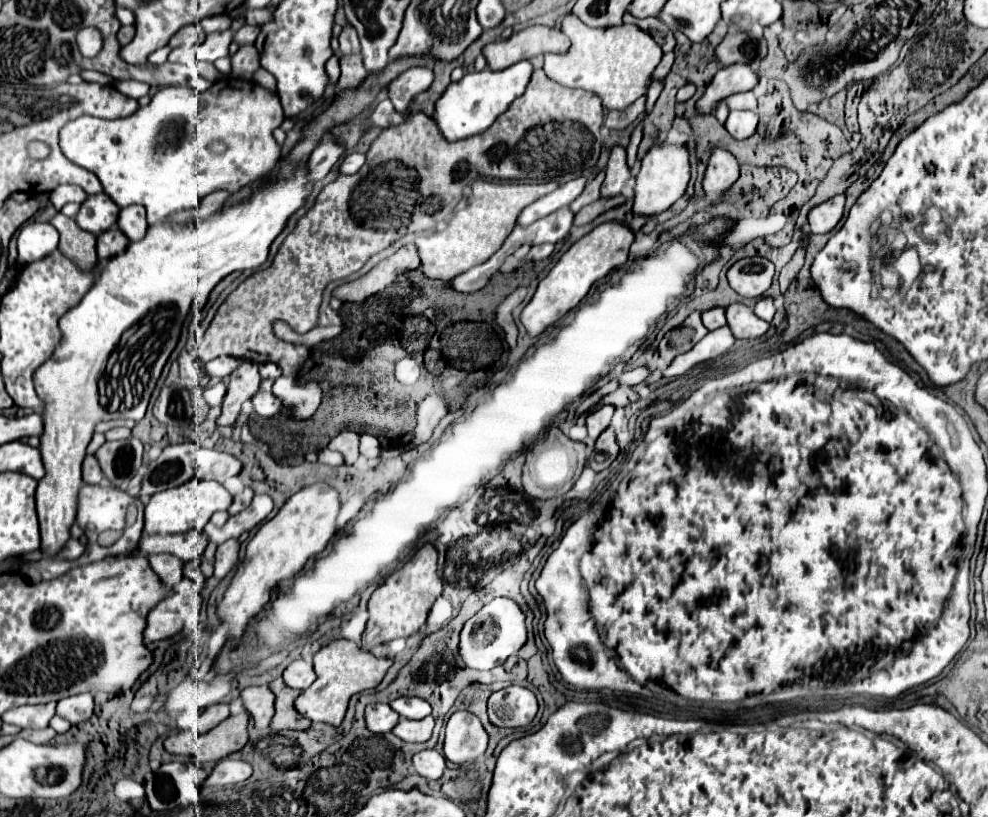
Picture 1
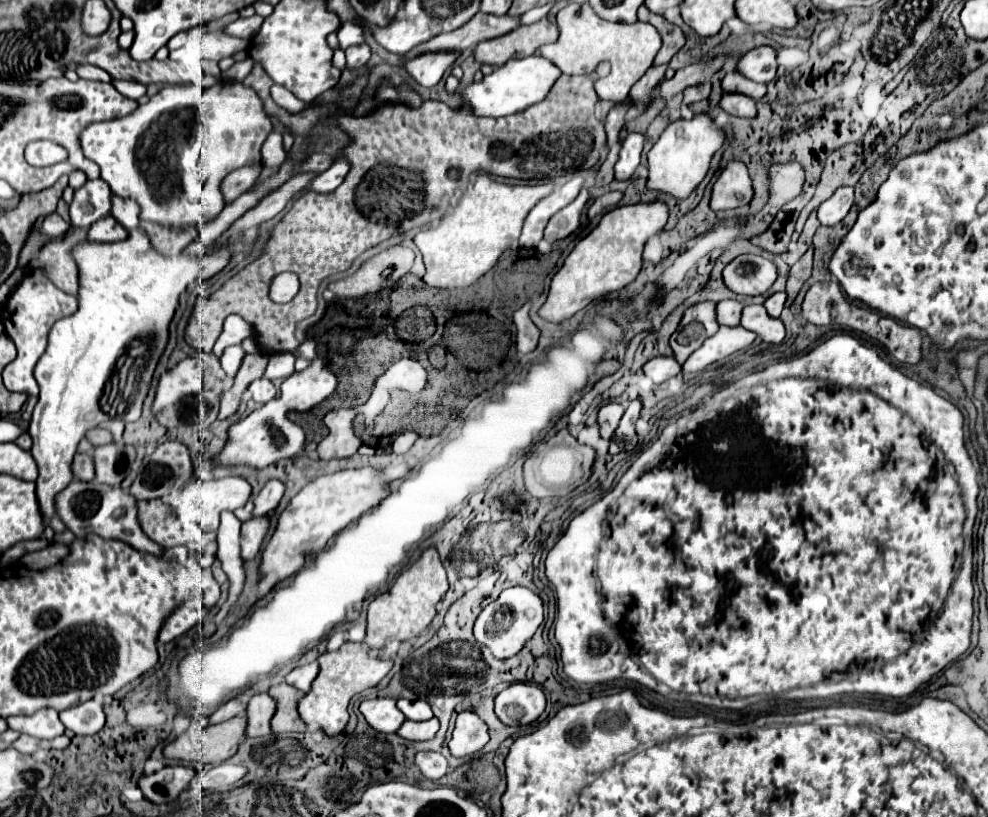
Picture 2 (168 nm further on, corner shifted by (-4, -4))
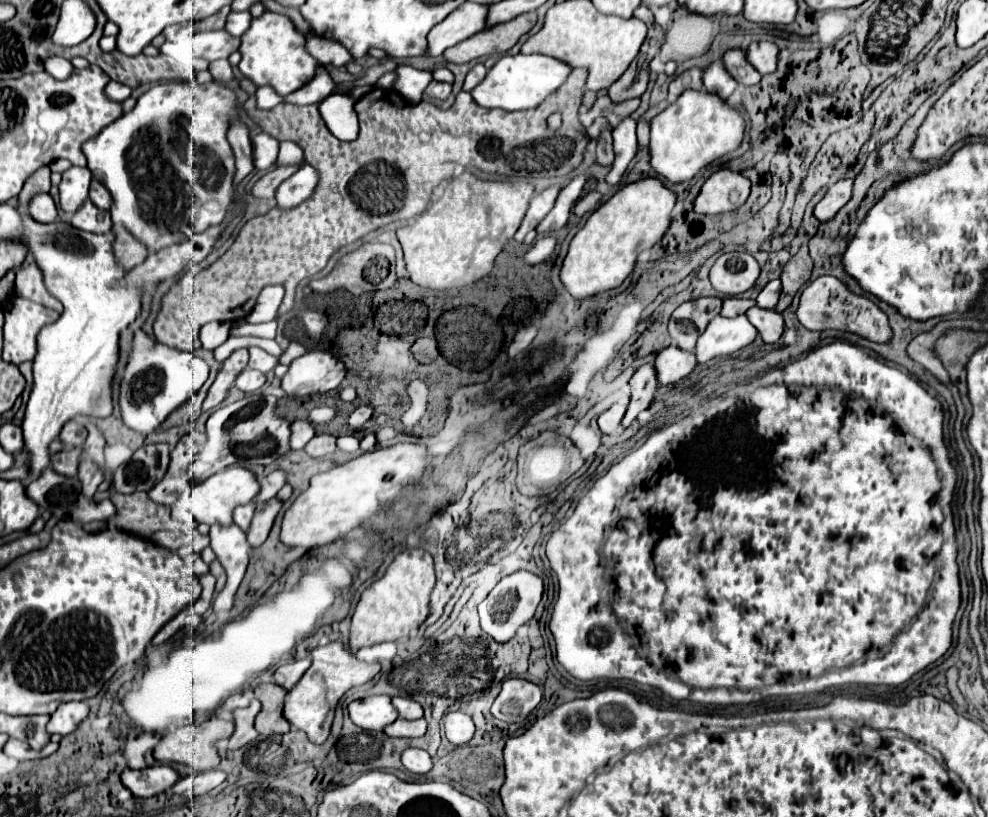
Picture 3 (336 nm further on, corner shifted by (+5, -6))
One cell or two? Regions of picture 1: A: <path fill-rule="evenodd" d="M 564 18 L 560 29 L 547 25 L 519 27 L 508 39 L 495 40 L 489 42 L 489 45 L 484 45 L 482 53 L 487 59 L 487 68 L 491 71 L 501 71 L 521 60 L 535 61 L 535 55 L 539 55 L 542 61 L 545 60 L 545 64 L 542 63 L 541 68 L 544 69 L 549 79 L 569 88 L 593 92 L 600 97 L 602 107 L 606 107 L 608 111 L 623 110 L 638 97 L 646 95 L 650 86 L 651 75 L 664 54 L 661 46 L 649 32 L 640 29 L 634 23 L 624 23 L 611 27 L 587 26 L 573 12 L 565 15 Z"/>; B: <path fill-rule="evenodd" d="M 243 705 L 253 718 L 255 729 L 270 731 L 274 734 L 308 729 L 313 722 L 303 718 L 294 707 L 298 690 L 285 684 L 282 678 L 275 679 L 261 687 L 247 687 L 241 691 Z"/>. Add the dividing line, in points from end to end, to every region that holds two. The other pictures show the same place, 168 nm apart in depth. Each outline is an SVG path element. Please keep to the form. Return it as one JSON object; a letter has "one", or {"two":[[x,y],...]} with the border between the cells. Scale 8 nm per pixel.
{"A":{"two":[[560,28],[568,39],[568,48],[561,52],[546,51],[542,57]]},"B":{"two":[[269,687],[275,697],[274,713],[269,723],[269,730]]}}

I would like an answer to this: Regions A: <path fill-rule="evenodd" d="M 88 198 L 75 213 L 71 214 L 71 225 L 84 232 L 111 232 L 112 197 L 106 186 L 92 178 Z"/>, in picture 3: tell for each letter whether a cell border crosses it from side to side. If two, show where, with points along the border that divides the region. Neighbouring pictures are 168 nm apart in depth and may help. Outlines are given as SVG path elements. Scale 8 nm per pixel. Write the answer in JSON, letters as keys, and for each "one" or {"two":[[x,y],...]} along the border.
{"A":{"two":[[89,198],[97,207],[109,211]]}}

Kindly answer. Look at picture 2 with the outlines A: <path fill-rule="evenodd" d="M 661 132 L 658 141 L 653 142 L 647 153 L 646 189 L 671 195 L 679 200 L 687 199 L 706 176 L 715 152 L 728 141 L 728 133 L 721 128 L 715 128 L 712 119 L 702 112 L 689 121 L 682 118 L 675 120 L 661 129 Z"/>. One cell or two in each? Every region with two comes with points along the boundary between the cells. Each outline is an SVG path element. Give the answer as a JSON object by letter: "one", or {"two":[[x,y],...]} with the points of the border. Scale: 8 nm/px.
{"A":"one"}

